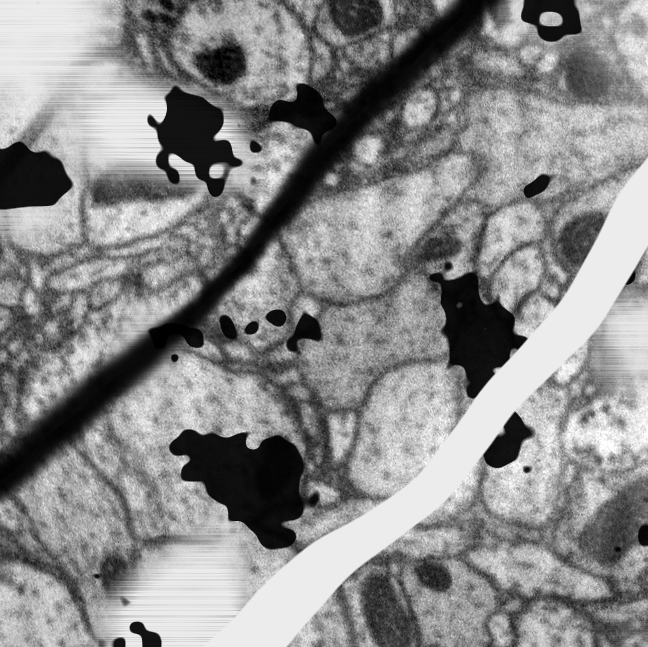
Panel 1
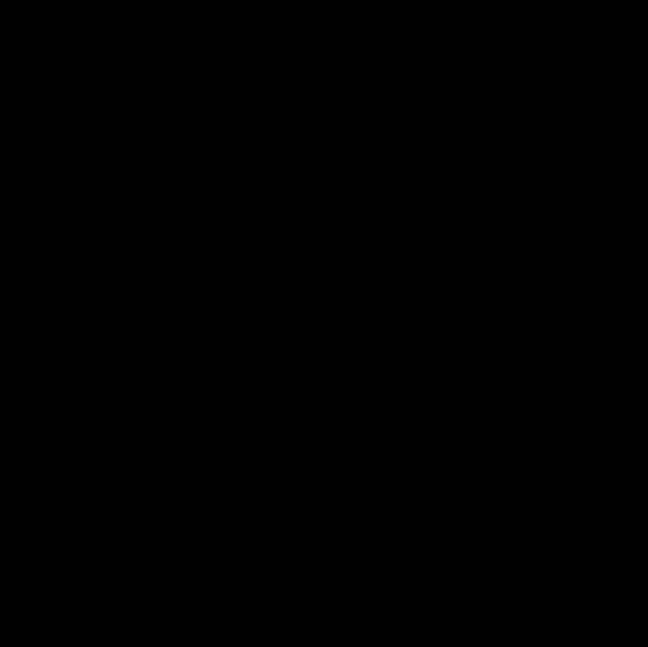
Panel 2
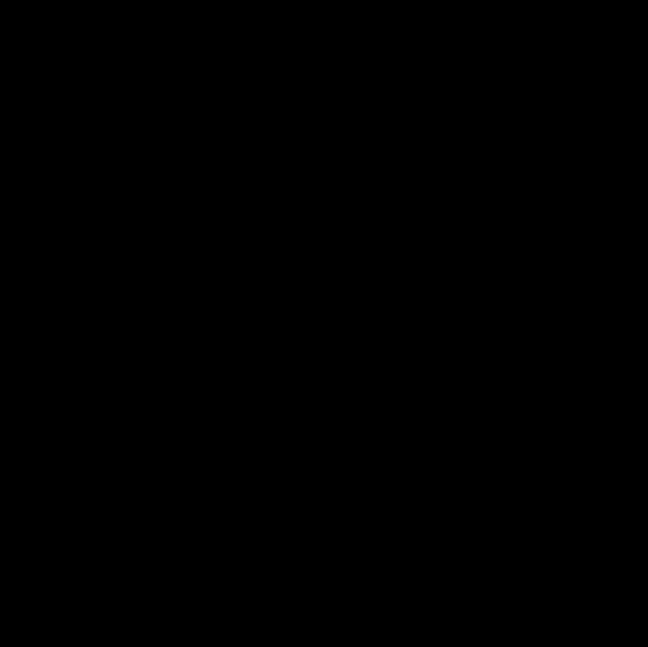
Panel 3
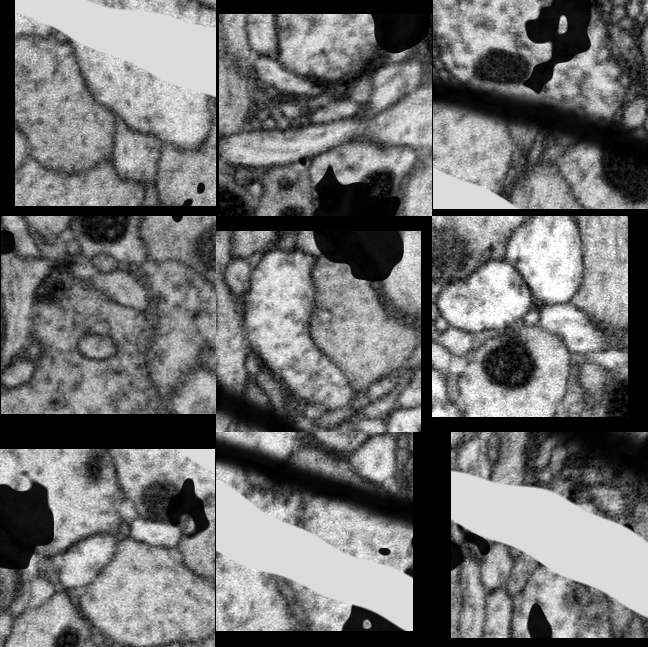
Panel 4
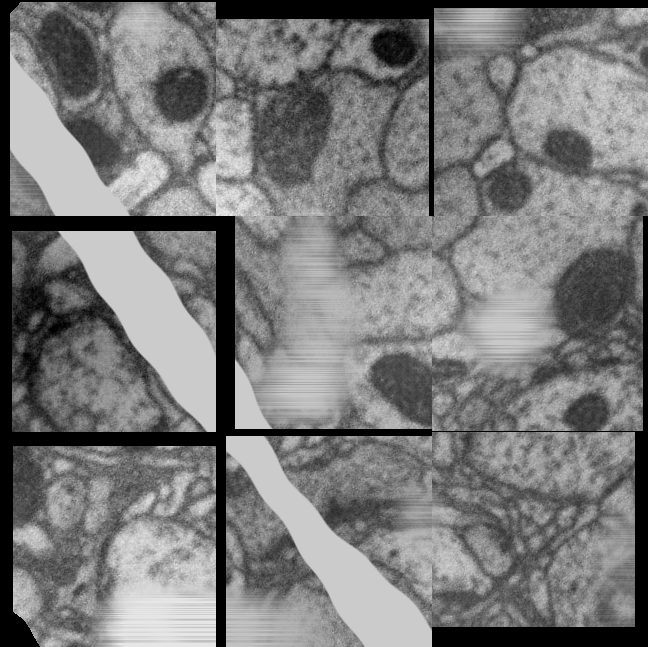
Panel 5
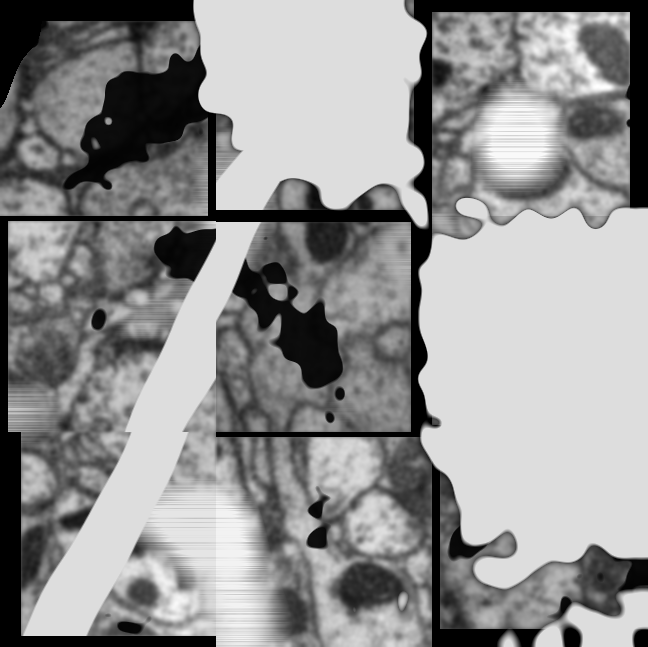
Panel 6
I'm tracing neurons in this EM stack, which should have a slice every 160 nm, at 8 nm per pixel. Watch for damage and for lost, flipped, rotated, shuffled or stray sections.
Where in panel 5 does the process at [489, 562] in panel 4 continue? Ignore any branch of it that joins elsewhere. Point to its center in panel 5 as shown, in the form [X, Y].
[252, 362]

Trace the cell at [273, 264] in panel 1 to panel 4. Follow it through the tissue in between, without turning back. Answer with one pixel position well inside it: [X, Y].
[629, 168]

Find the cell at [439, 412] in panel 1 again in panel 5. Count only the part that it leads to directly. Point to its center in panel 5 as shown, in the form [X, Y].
[449, 111]

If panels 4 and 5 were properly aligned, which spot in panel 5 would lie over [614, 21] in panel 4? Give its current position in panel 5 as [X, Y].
[530, 510]

